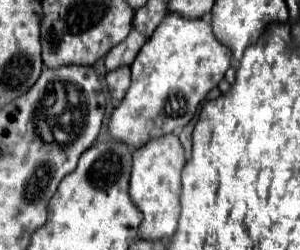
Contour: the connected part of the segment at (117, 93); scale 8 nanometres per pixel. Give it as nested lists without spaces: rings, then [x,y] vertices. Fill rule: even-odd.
[[[118,67],[106,75],[112,99],[118,103],[124,99],[128,87],[130,87],[130,67]]]

